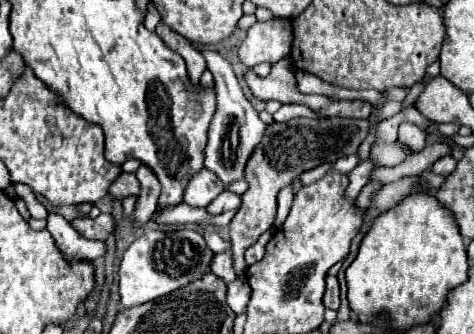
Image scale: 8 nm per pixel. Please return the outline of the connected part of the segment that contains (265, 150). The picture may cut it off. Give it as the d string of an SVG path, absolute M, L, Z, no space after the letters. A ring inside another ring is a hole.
M292 119L288 123L268 125L262 145L254 151L246 165L248 191L242 195L242 205L230 223L230 241L236 269L244 269L244 251L258 241L258 237L274 225L276 219L276 195L278 191L292 183L300 173L310 171L322 163L334 165L338 155L356 153L362 141L368 137L372 119Z

